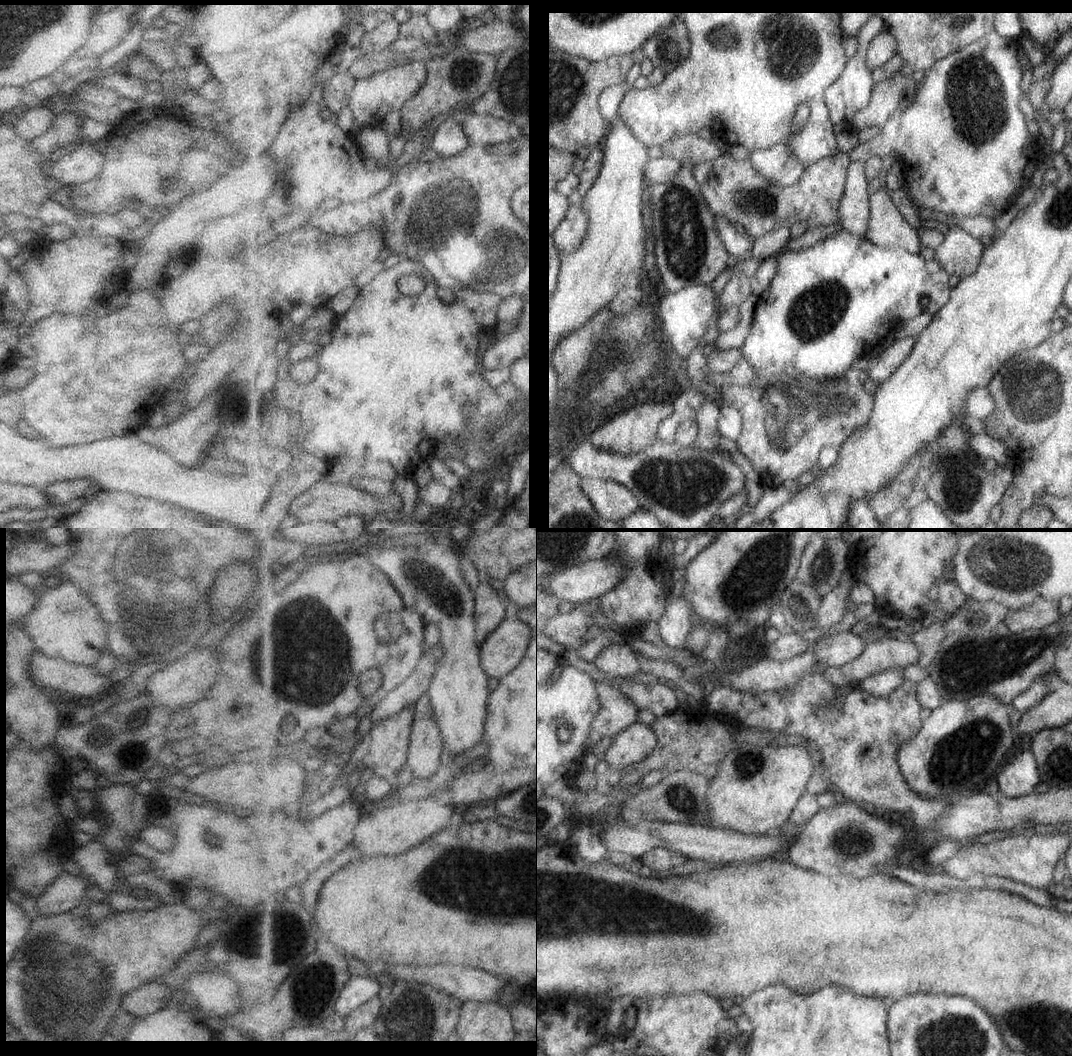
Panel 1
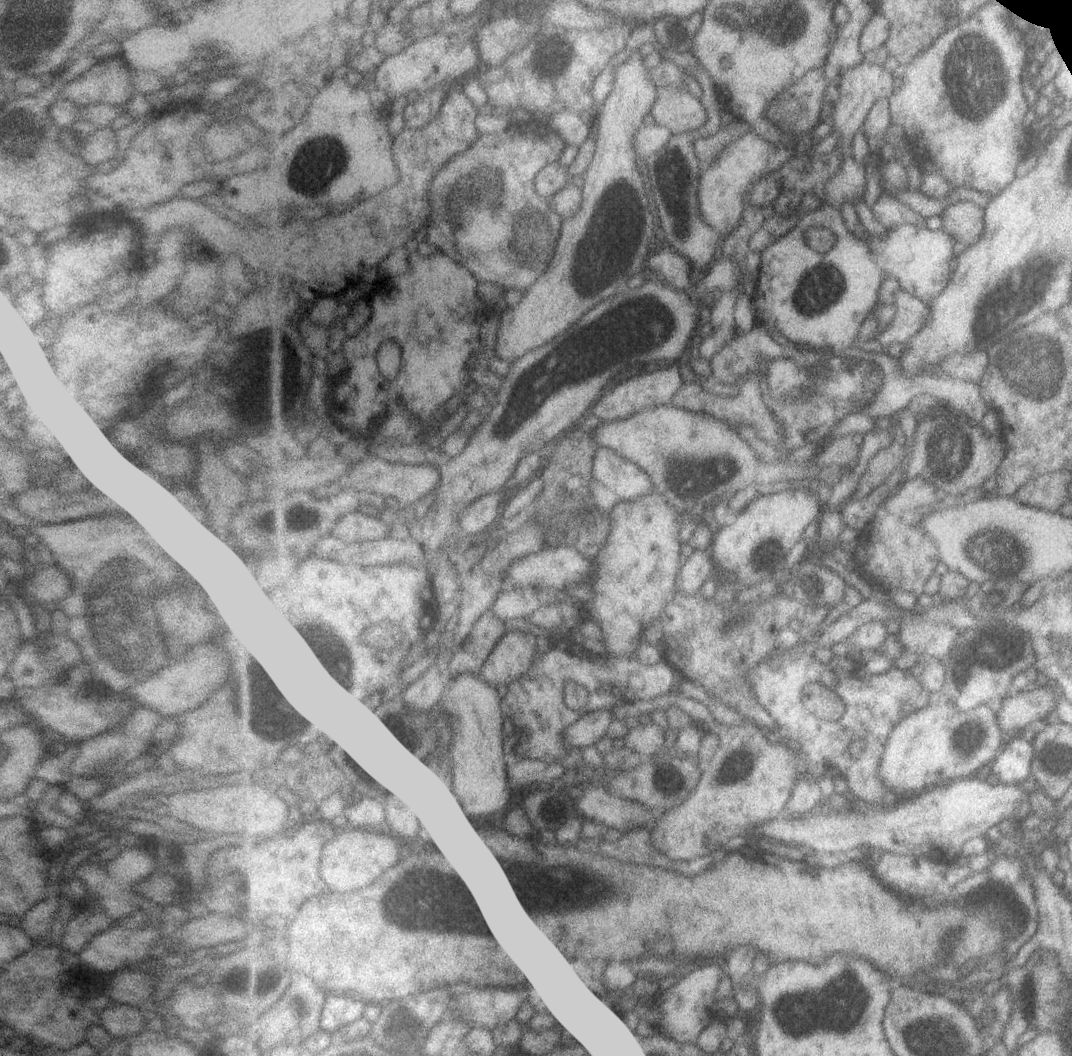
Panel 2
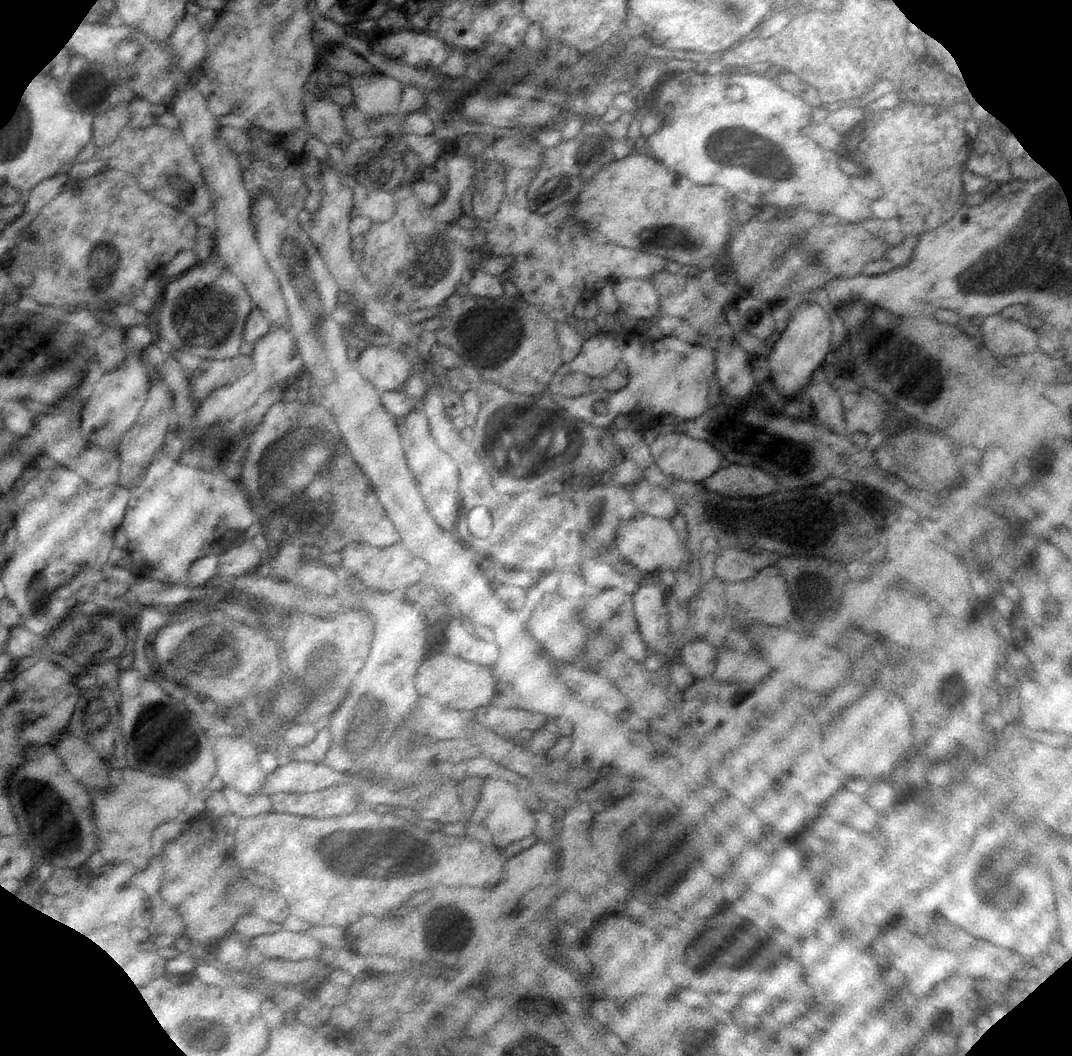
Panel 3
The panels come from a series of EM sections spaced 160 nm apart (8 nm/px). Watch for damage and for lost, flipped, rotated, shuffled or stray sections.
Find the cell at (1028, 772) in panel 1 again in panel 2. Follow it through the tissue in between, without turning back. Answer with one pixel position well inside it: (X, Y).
(1016, 766)

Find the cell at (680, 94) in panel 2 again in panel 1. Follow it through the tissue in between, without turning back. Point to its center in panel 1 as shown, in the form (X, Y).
(692, 149)

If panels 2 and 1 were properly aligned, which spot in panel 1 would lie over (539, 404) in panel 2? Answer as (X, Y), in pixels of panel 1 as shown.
(515, 421)

